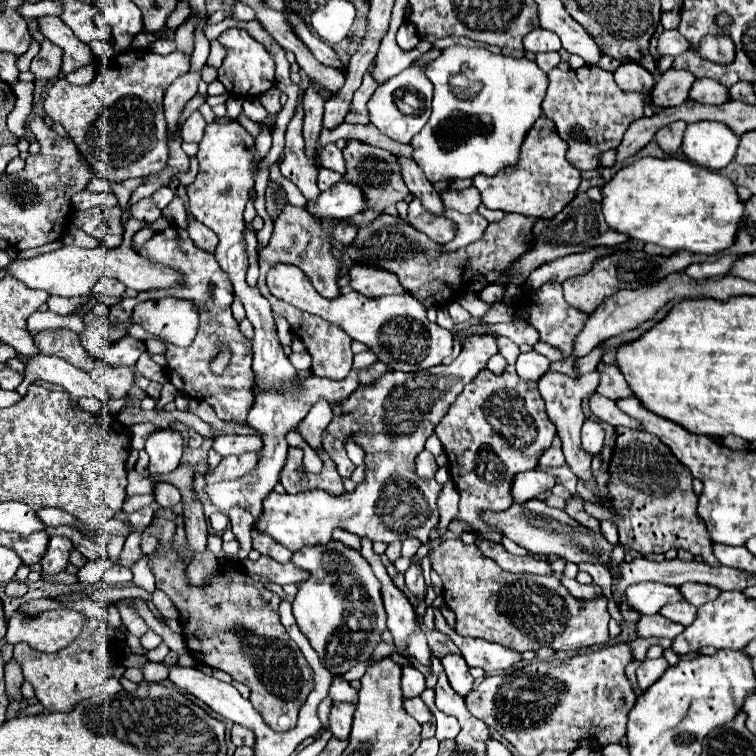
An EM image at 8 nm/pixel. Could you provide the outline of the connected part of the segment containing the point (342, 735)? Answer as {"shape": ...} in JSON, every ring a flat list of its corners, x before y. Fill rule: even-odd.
{"shape":[[347,702,333,704,331,706,329,722,331,722,331,732,333,732,335,738,339,738,339,740,347,740,349,738,353,712,355,712,355,706,353,704,347,704]]}

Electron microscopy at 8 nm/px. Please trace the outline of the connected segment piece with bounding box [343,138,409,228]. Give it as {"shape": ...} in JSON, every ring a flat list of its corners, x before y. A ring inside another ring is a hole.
{"shape":[[347,140,347,146,343,148,343,160,345,160,345,174,343,174,343,180,349,180,351,184,355,184,357,188,361,188,363,196,365,196,365,212,357,212,355,216,351,218,345,218,345,222,349,222,351,226,355,228,367,228,373,224,373,220,383,214,383,210,391,204,397,204,401,200,405,200,409,196,409,190,403,182,403,176,401,176,401,166,399,166,399,160,397,156,393,156,391,152,383,150,383,148,377,148,377,146,371,146,367,142,361,142,361,140]]}

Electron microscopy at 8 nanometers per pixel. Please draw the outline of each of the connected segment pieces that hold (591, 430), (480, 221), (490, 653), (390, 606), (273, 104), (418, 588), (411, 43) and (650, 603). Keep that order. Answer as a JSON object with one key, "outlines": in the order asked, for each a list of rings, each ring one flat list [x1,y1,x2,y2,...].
{"outlines":[[[585,420,583,430,581,430,581,448,587,454,595,456,601,450,601,446,603,446,603,438,605,438,603,428,597,422,593,422,593,420]],[[447,210,445,212,447,220,451,220,455,226,455,238,447,244,443,244,443,250,445,252,453,252,453,250,459,250,461,246,467,246,471,244,473,240,479,240,485,232,485,228,489,226,489,222,479,214,479,212,473,212,473,214,459,214,457,210]],[[434,608,435,629,448,634,449,638,455,642,459,648,461,656,465,658,469,668,481,668,487,674,499,674,509,670,513,664,521,660,519,652,513,652,509,648,501,648,501,644,493,644,487,640,477,640,477,638,467,638,461,636,456,631,452,631,447,625,441,613,441,608]],[[361,538,361,554,369,560,375,576,381,582,381,596,383,596,383,604,387,610,387,628,391,630,391,634,395,638,395,646,401,652,407,652,409,636,419,630,415,610,409,604,409,600,405,598,405,594,391,582,383,562,381,562,381,556,377,556,373,552,371,542,365,538]],[[273,86,273,88,269,88,265,94,261,94,261,96,259,96,261,104,265,106,265,110,267,110,269,114,279,112,279,96,281,96,281,92,279,92,275,86]],[[411,560,411,568,405,572,405,586,409,588,411,594,415,594,419,602,425,602,425,580,421,568,415,566,415,560]],[[405,22,399,32,397,32,397,44,403,48,403,50,411,50,420,43,420,36,416,27,411,22]],[[639,582,627,588,625,598,635,612,643,616,651,616,657,614,663,606,679,602,681,594,677,586,667,586,659,582]]]}

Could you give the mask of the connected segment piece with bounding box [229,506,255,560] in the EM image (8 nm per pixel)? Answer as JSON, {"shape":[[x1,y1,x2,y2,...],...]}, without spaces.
{"shape":[[235,506,229,510,229,520,231,520,231,530,235,538,241,542,241,560,247,558,251,550,251,526,253,526,253,514,245,506]]}

